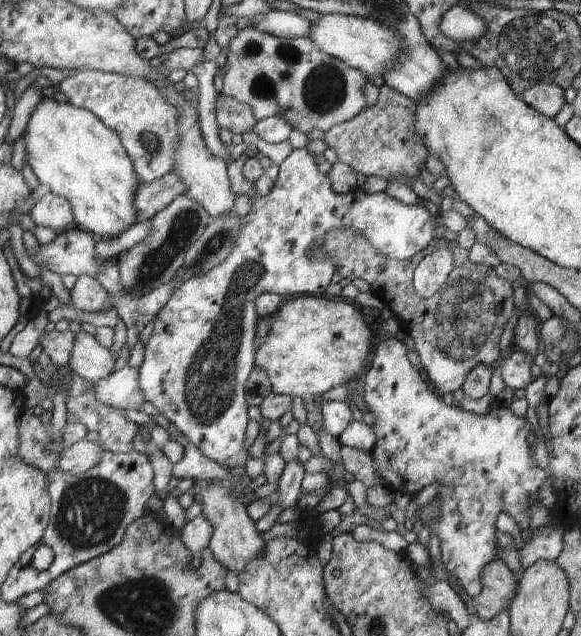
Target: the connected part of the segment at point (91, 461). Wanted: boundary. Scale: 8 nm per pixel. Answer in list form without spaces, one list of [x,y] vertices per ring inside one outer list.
[[[83,439],[61,451],[55,469],[70,475],[80,475],[98,463],[104,452],[98,441]]]

